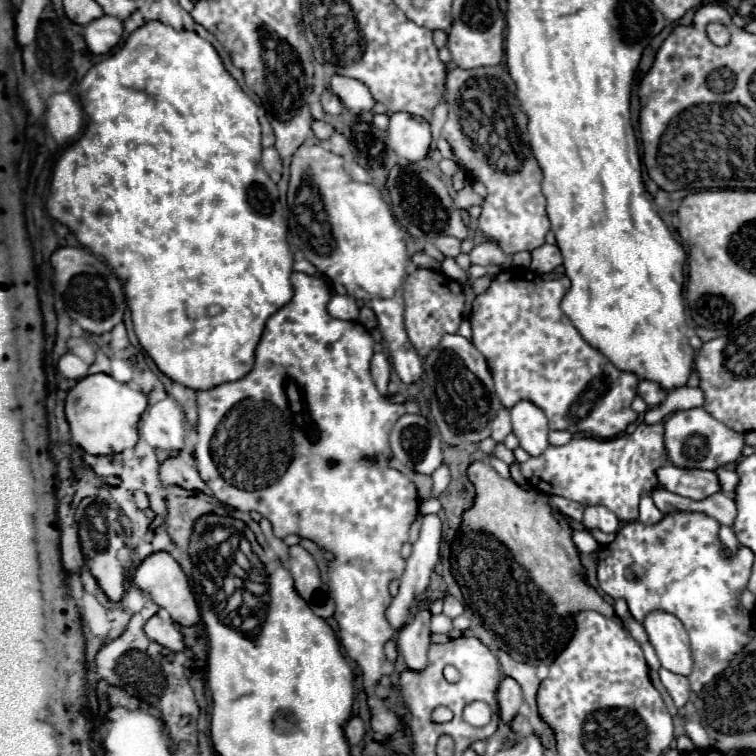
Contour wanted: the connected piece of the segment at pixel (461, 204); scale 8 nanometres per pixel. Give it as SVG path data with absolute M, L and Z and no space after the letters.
M466 185L462 191L456 191L452 199L454 199L454 207L456 207L456 209L470 209L472 205L476 205L476 203L480 205L480 203L482 203L480 195L474 193L472 185Z

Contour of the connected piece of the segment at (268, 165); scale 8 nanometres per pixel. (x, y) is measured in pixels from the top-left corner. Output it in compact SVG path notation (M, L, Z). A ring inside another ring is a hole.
M274 147L262 151L262 167L272 177L272 181L276 181L276 183L280 181L280 177L282 177L282 161L280 161L278 151Z

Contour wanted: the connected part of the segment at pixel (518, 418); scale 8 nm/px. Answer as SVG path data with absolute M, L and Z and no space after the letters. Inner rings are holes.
M518 401L510 409L512 433L518 437L520 447L536 457L548 447L548 419L540 407L530 401Z

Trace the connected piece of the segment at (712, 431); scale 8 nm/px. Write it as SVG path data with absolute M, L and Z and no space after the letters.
M702 407L688 409L688 411L676 411L666 421L666 433L664 433L664 447L668 453L668 461L678 469L708 469L716 471L728 463L736 463L744 439L740 433L730 431L726 425L718 423L712 415L708 415Z

